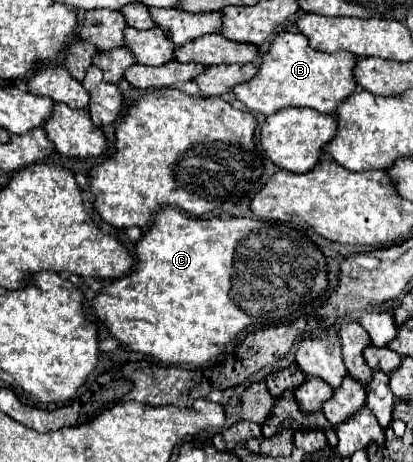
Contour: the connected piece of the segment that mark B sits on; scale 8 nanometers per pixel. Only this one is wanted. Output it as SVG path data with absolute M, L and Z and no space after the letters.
M281 31L269 45L269 51L263 55L257 73L247 83L235 85L233 95L245 105L251 113L271 115L285 107L311 107L321 113L333 115L335 109L355 91L353 67L355 55L347 51L321 53L309 47L307 37L299 33Z

